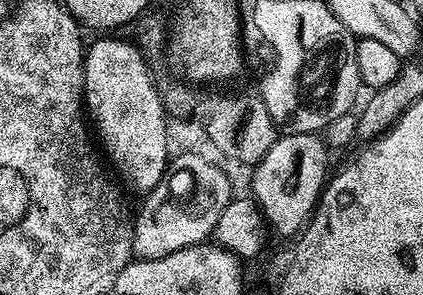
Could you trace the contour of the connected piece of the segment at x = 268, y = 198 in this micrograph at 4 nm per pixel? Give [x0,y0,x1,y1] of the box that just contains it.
[251,133,331,238]

